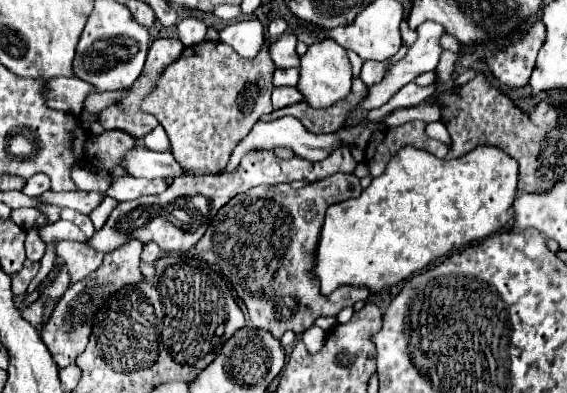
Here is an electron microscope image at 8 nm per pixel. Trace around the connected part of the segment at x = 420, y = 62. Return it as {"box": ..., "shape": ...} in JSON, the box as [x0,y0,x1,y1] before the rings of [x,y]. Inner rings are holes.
{"box":[361,21,445,109],"shape":[[[425,21],[417,29],[417,41],[413,47],[407,51],[407,55],[389,69],[385,75],[385,81],[373,85],[369,89],[369,95],[361,103],[363,109],[375,109],[385,105],[403,85],[411,83],[417,75],[425,71],[435,71],[437,63],[441,59],[443,47],[441,47],[441,37],[445,35],[445,29],[433,21]]]}

